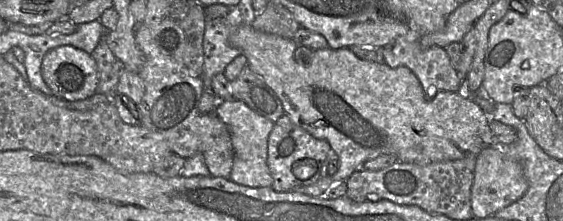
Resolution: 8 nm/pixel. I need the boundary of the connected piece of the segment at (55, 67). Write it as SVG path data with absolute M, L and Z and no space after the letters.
M73 46L48 51L41 72L53 94L66 101L85 100L97 92L97 64L90 54Z

